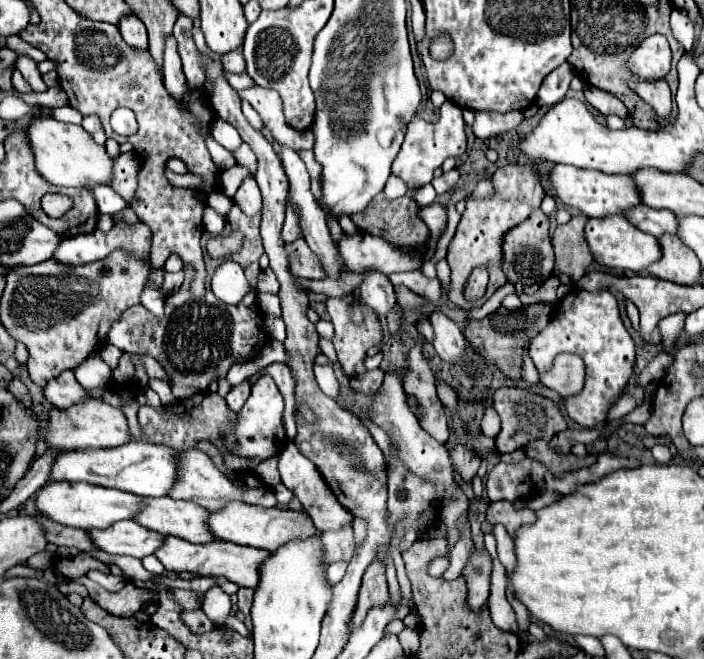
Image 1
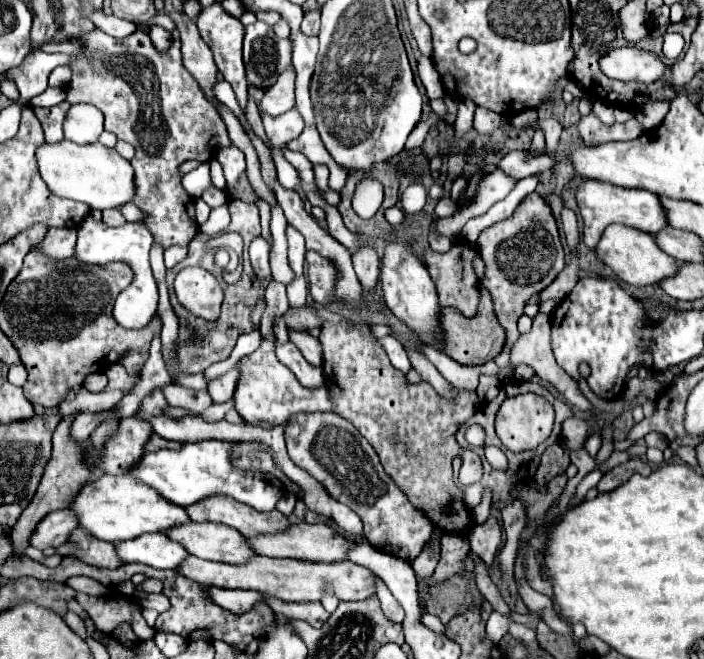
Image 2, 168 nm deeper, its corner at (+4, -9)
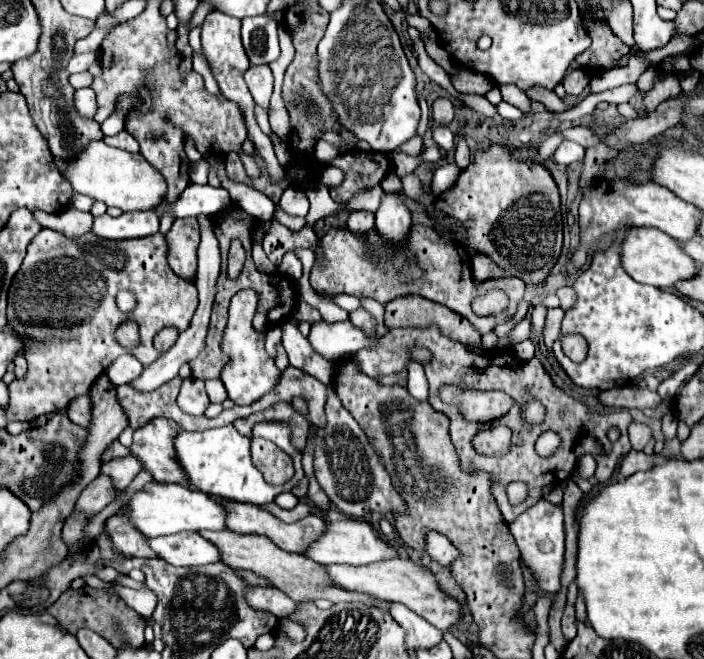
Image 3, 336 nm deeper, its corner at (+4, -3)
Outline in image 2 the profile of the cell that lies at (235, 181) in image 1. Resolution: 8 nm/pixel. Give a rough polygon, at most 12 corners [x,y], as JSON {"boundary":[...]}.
{"boundary":[[227,204],[211,210],[199,232],[215,236],[229,226]]}

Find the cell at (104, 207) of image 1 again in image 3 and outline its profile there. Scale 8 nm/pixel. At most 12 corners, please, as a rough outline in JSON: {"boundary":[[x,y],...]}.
{"boundary":[[189,184],[177,202],[155,212],[175,218],[213,216],[231,206],[225,188]]}

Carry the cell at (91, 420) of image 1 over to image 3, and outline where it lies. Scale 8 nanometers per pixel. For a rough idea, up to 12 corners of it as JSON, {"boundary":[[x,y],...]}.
{"boundary":[[173,420],[135,430],[131,456],[153,480],[185,484],[173,464]]}

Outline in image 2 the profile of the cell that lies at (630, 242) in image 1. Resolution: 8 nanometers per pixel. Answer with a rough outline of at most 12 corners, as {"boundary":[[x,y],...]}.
{"boundary":[[611,224],[595,252],[619,280],[653,286],[679,262],[655,236]]}

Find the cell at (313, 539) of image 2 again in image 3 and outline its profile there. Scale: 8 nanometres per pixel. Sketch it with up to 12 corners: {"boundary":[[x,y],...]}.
{"boundary":[[327,522],[303,554],[319,564],[361,566],[393,558],[369,522]]}

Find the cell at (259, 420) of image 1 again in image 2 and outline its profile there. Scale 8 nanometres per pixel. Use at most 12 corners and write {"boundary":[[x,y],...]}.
{"boundary":[[273,340],[237,362],[235,410],[249,422],[333,410],[303,388]]}

